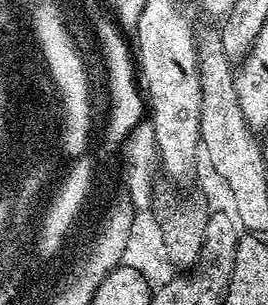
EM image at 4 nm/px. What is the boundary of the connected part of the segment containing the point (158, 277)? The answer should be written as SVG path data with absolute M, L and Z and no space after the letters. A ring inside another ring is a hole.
M144 118L139 124L130 130L126 137L122 149L122 164L126 171L123 173L123 187L128 187L127 199L130 201L136 213L135 224L130 234L126 238L126 250L122 261L123 267L138 270L153 285L159 286L173 275L174 269L170 258L166 254L166 246L162 242L162 230L157 217L144 212L152 204L152 179L158 176L158 153L156 151L156 128L151 119Z

